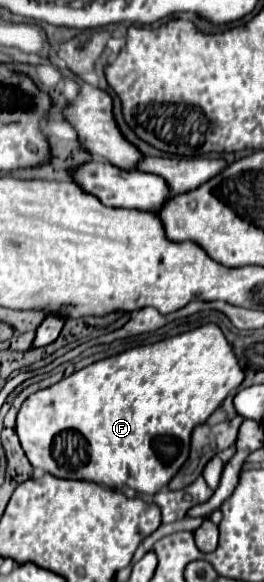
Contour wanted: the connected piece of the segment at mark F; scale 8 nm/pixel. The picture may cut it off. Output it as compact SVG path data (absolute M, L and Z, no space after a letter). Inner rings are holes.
M213 323L153 345L129 349L105 361L97 361L63 381L25 399L17 415L17 435L33 467L61 479L85 479L109 489L123 485L139 493L157 493L181 469L189 457L191 431L223 403L229 391L243 381L243 371L221 329ZM75 415L79 419L69 417Z

